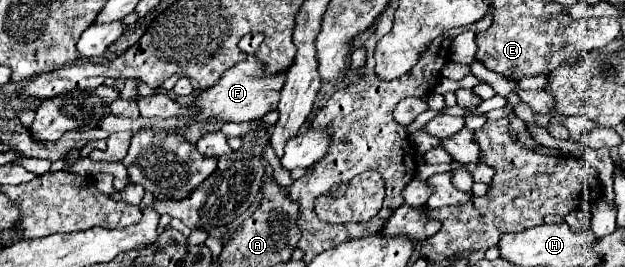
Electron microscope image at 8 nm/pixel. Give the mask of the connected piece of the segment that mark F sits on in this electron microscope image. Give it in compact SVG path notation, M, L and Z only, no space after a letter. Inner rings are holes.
M257 56L245 58L243 62L235 64L231 70L227 70L215 86L211 86L209 90L203 90L203 94L199 94L195 98L195 104L199 106L201 114L193 118L195 126L187 132L181 132L181 134L185 134L185 138L189 138L191 142L197 142L203 134L221 130L223 122L229 122L229 120L243 120L243 122L261 120L267 112L277 110L279 94L281 94L285 80L287 80L287 72L265 76L265 64ZM209 116L215 116L215 122L207 122Z

